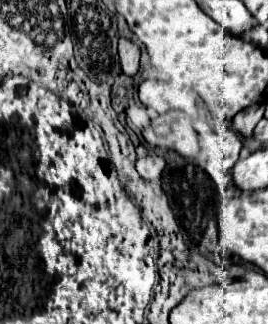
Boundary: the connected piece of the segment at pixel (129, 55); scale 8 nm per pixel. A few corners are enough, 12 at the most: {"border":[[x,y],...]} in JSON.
{"border":[[119,38],[119,60],[127,76],[139,70],[141,50],[127,38]]}

